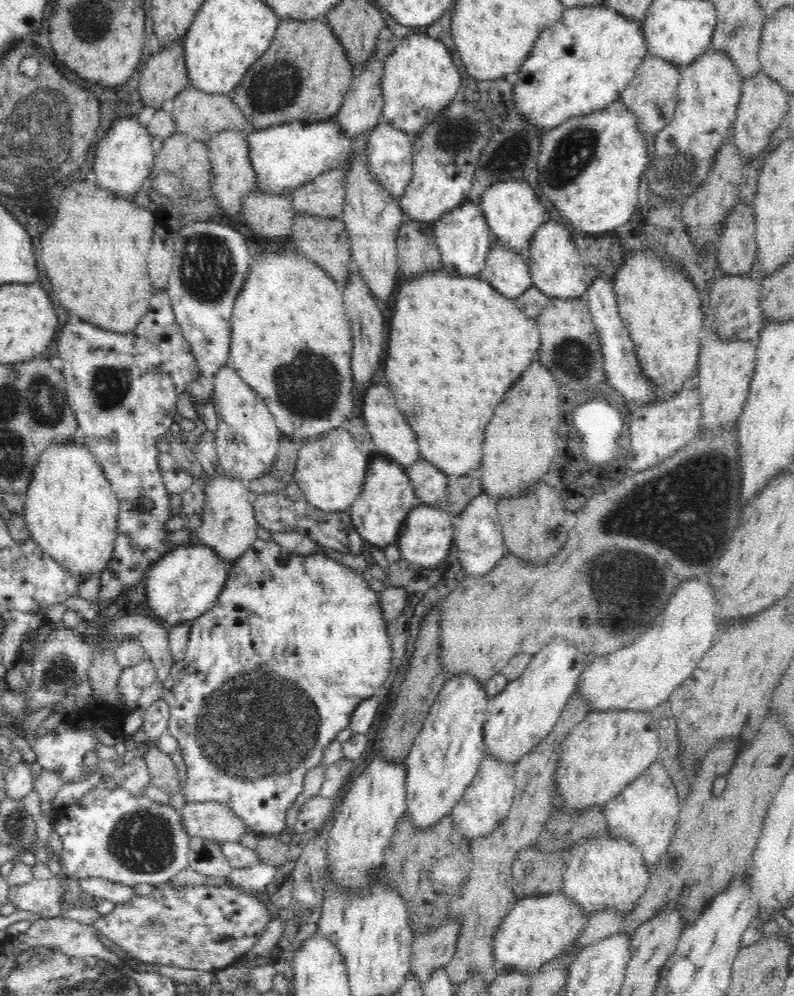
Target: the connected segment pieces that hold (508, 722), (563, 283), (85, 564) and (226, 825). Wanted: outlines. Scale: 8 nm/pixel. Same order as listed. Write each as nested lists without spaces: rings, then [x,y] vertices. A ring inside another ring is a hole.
[[[553,638],[538,654],[532,656],[530,664],[516,680],[507,682],[500,694],[491,697],[490,714],[484,724],[486,755],[495,756],[501,762],[517,764],[545,740],[588,665],[584,661],[585,655],[566,639]]]
[[[547,218],[532,235],[529,248],[523,253],[533,286],[544,292],[548,298],[575,299],[588,291],[589,286],[584,282],[586,259],[580,256],[570,234],[570,231],[562,226],[562,222]]]
[[[58,443],[46,447],[40,454],[30,484],[25,492],[23,515],[30,537],[42,551],[66,567],[66,571],[80,575],[82,580],[95,582],[99,572],[106,568],[117,538],[118,499],[106,480],[102,467],[96,462],[94,453],[86,444]]]
[[[189,802],[181,813],[184,831],[190,837],[212,839],[220,844],[239,841],[249,832],[244,819],[218,802]]]

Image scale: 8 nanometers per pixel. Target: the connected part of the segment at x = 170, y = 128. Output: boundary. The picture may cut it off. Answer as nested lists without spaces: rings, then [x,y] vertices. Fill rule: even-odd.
[[[143,106],[140,113],[137,114],[137,117],[140,119],[140,123],[146,127],[146,131],[152,135],[152,145],[156,153],[160,150],[161,143],[169,136],[180,133],[178,124],[174,122],[174,119],[166,107],[154,109],[152,107]]]

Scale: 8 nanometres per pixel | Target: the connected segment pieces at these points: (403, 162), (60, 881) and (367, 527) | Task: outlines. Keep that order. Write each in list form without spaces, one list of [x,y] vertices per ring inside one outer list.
[[[380,122],[369,133],[368,142],[366,144],[366,157],[370,161],[370,171],[374,173],[374,177],[380,181],[380,184],[392,197],[398,199],[410,184],[413,176],[413,137],[410,133],[402,131],[396,127],[392,127],[390,123]]]
[[[52,875],[47,880],[33,879],[22,886],[11,886],[7,900],[15,904],[16,910],[38,914],[42,919],[57,917],[65,907],[66,883],[64,875]]]
[[[376,458],[367,461],[367,473],[362,492],[348,508],[354,529],[364,541],[380,549],[396,544],[407,514],[418,505],[412,481],[405,467],[392,459]]]

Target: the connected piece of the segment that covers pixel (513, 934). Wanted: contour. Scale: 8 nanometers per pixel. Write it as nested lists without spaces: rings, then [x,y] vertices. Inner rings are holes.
[[[562,893],[525,896],[501,920],[492,941],[496,970],[518,969],[526,975],[535,975],[549,960],[565,955],[575,938],[582,932],[587,916],[584,909]]]

